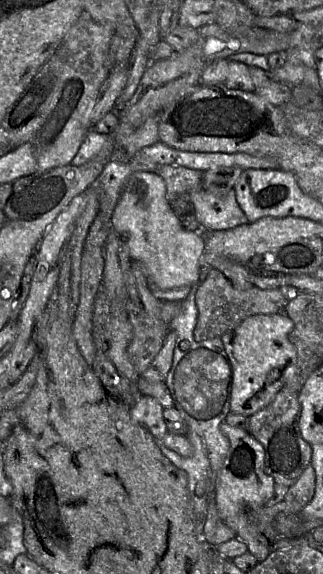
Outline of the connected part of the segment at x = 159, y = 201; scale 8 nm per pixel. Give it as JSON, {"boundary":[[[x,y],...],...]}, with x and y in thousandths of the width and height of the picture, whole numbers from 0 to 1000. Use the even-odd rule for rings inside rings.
{"boundary":[[[418,298],[399,305],[350,366],[344,397],[390,422],[402,449],[440,463],[461,498],[474,493],[489,502],[517,505],[594,498],[616,488],[632,439],[628,408],[576,401],[563,394],[517,347],[511,317],[483,300]]]}

